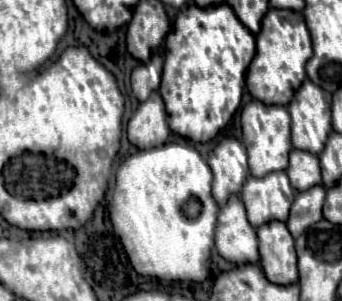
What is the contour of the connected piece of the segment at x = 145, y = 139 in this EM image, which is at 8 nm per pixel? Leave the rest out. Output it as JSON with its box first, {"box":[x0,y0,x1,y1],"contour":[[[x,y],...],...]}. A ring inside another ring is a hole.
{"box":[127,93,171,149],"contour":[[[151,93],[145,103],[137,107],[127,123],[127,137],[139,149],[159,147],[167,141],[171,129],[167,125],[167,115],[163,99],[159,93]]]}

